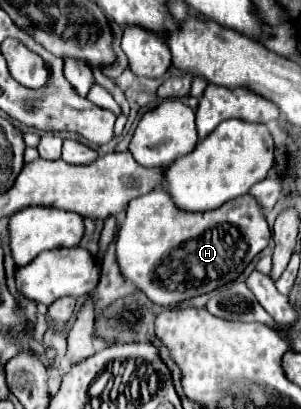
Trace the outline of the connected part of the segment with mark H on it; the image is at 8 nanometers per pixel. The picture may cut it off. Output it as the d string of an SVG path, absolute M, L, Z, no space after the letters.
M154 189L128 203L126 217L118 227L116 261L122 277L146 293L152 303L178 307L182 301L238 279L268 241L270 227L250 195L228 201L220 209L190 213L172 205L164 189Z

